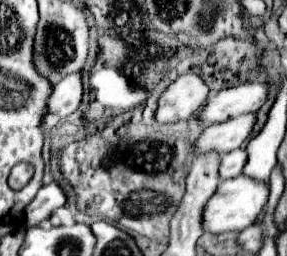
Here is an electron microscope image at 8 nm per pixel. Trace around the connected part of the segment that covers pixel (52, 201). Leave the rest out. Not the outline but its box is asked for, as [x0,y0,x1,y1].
[25,183,67,227]

